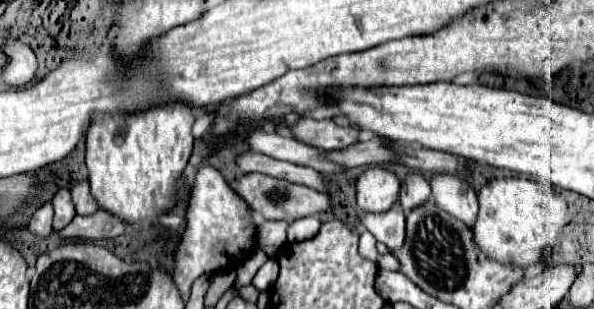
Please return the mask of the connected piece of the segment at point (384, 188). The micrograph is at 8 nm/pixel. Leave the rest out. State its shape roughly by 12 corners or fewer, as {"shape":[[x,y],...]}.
{"shape":[[381,166],[355,180],[357,206],[385,212],[399,198],[399,178]]}

